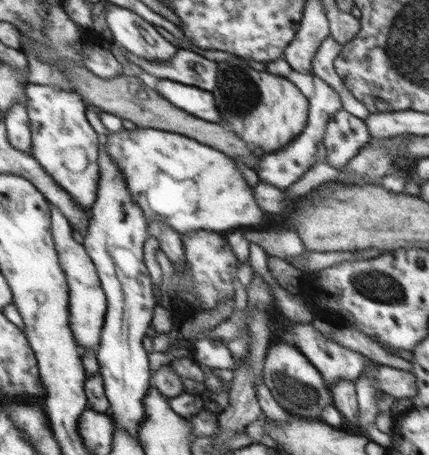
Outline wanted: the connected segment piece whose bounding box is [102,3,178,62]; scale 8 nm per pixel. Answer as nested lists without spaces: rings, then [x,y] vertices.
[[[108,3],[102,14],[102,22],[107,25],[106,37],[117,42],[122,48],[142,60],[170,60],[178,49],[162,37],[154,25],[134,11]]]

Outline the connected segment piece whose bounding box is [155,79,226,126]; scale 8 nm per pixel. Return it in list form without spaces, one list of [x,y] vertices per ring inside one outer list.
[[[165,79],[156,82],[155,91],[174,107],[181,108],[196,119],[223,126],[226,124],[220,117],[220,112],[216,110],[216,102],[210,92]]]

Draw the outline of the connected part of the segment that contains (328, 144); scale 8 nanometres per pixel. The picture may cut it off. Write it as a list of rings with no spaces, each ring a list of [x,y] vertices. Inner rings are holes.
[[[343,108],[330,119],[323,138],[325,162],[343,168],[370,141],[366,124]]]

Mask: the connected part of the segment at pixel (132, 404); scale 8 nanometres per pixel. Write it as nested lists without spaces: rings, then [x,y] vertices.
[[[99,144],[99,183],[96,201],[90,209],[90,224],[87,232],[83,235],[83,245],[90,255],[95,269],[97,270],[101,287],[107,298],[107,311],[100,336],[100,344],[97,350],[97,363],[99,373],[103,376],[103,385],[109,405],[108,413],[112,420],[117,422],[126,432],[138,436],[138,429],[142,420],[145,419],[145,408],[143,400],[146,391],[149,390],[148,378],[150,369],[148,364],[148,353],[143,347],[143,341],[147,337],[147,330],[151,326],[154,307],[154,292],[152,291],[152,280],[148,274],[148,269],[144,265],[144,244],[150,236],[147,218],[143,215],[142,209],[134,203],[130,191],[125,185],[125,178],[117,167],[117,164],[109,157],[105,151],[105,145]]]

